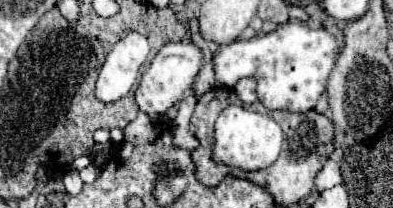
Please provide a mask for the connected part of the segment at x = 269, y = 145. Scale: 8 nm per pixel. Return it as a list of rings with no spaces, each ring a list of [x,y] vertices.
[[[229,105],[221,111],[215,121],[215,141],[213,141],[213,155],[215,163],[223,163],[229,167],[239,167],[243,171],[265,169],[269,167],[281,149],[281,127],[267,115],[259,115],[245,107]]]

